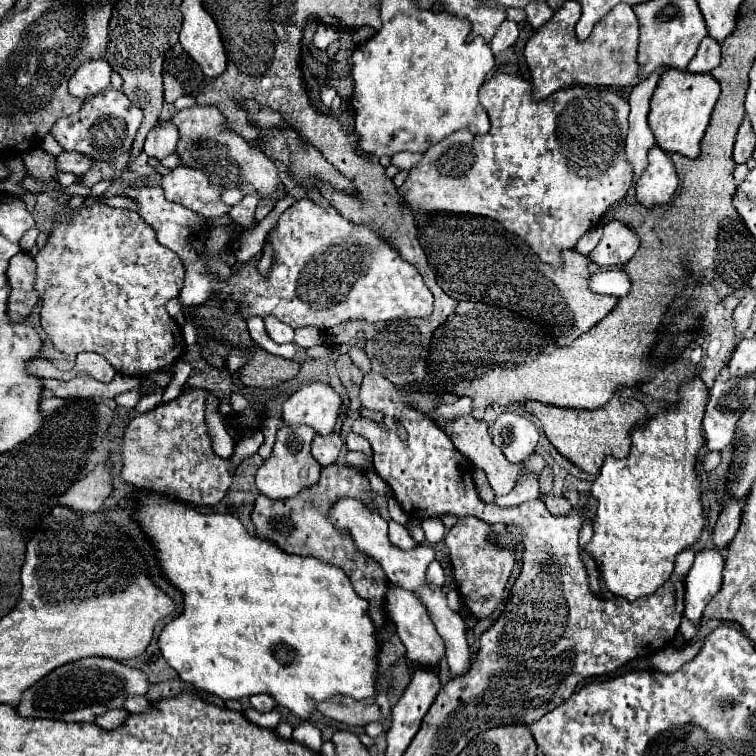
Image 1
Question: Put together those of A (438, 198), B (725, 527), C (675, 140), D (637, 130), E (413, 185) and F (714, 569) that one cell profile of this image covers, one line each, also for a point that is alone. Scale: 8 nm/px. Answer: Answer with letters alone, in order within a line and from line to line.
A E
B
C
D
F

